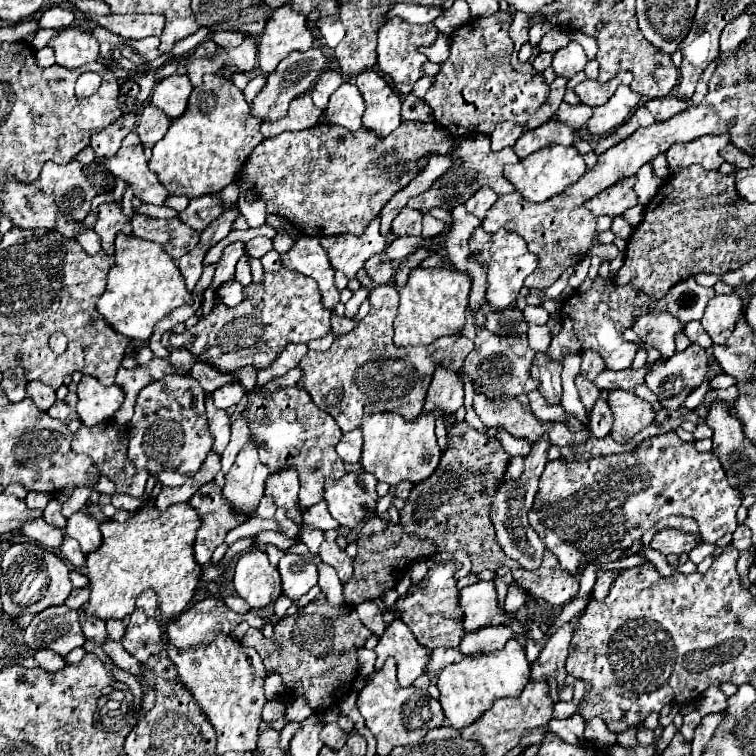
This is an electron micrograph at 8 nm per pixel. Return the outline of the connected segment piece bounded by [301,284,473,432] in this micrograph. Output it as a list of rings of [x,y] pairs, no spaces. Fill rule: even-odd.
[[[383,284],[369,292],[369,302],[371,302],[369,314],[349,334],[335,338],[331,348],[325,352],[309,350],[301,358],[301,368],[305,372],[301,386],[309,392],[315,406],[319,406],[323,412],[333,416],[333,420],[337,422],[341,432],[351,432],[351,430],[359,428],[361,418],[365,414],[375,414],[375,412],[395,412],[395,414],[403,416],[405,420],[413,422],[421,414],[425,394],[431,384],[431,376],[433,376],[435,368],[443,366],[447,370],[457,372],[457,370],[461,370],[465,356],[473,350],[473,342],[465,336],[439,338],[431,346],[395,346],[393,344],[393,318],[397,316],[399,292],[391,284]]]

